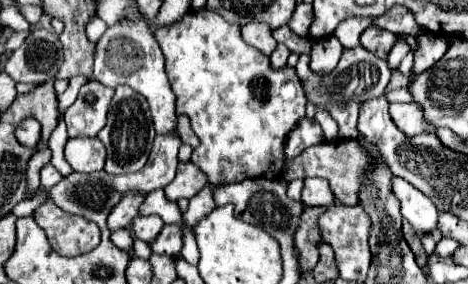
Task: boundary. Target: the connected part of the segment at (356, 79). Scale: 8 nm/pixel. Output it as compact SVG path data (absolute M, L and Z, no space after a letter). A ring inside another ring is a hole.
M361 45L355 47L355 49L345 49L337 69L329 77L317 75L309 69L309 55L299 55L295 69L297 69L297 75L303 83L307 99L313 101L317 107L325 107L331 113L331 117L337 121L339 139L359 139L359 131L357 131L359 105L367 99L383 95L385 87L391 79L391 69L389 69L387 61L377 59L375 55L371 55L371 51L363 49Z

